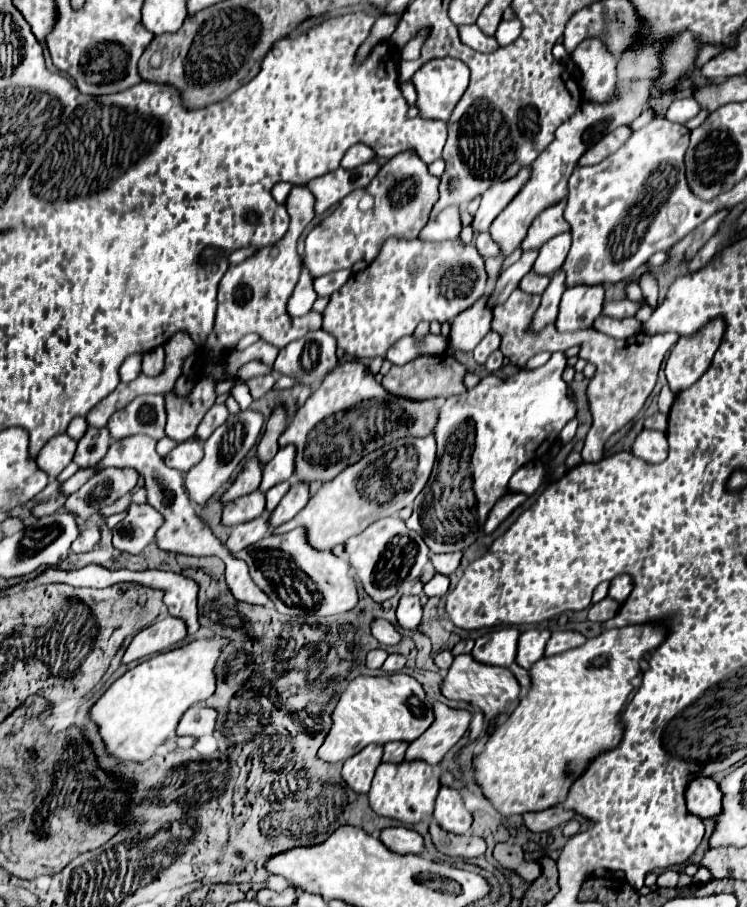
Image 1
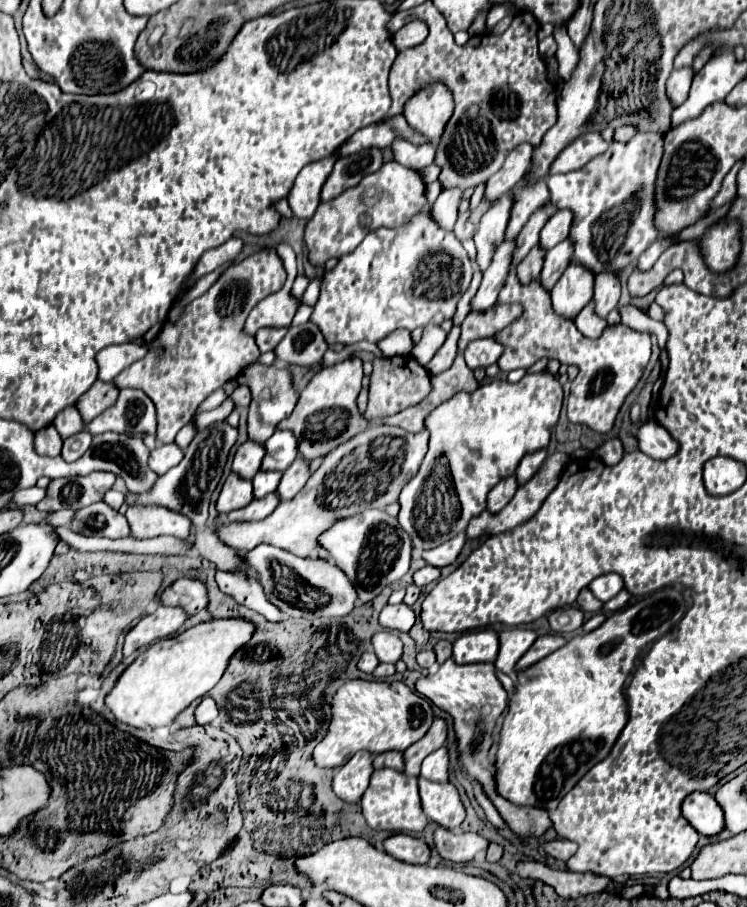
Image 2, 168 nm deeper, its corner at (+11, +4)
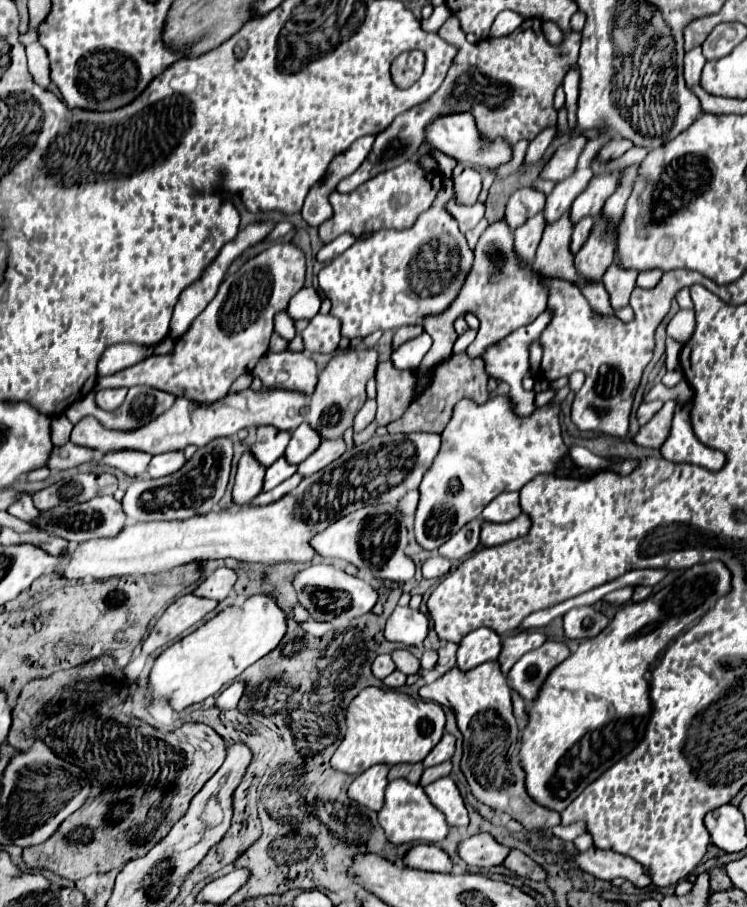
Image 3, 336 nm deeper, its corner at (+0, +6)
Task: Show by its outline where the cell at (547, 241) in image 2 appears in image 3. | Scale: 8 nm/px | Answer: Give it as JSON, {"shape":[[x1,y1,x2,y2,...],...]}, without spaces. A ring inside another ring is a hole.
{"shape":[[605,173,605,175,593,177,593,181,591,181,591,183,587,185,587,189,575,199,575,203,573,203,571,211,569,211,571,223,575,225,579,219,583,219,583,217,587,217,587,215,599,219,603,201,615,191,615,185,617,185,617,173]]}

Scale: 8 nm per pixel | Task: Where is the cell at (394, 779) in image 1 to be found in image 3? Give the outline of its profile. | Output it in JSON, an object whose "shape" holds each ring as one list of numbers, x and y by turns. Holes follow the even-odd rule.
{"shape":[[403,777,389,781,385,789,385,805,377,813,377,817,379,817,379,825,383,827,387,839,395,845,399,843,439,843,441,839,445,839,449,831,443,813,439,813,435,805,431,805,423,787,411,785,409,781,403,781]]}

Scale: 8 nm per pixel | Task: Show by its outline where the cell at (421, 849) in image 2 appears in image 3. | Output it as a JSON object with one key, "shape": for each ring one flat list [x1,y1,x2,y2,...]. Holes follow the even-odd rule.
{"shape":[[415,845,407,851,403,857,403,863,413,869,423,869,423,871,437,871,437,873,449,873,451,871,451,861,449,855,437,847,437,845]]}

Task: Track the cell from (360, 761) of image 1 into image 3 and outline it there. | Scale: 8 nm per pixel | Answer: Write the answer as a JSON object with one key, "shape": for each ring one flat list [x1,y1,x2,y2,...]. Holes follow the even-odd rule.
{"shape":[[379,763,379,765,373,765,371,769,359,773,353,779,353,783,349,785,349,799,353,799,355,803,359,803,367,809,379,811,383,807,387,771,389,771,389,765]]}

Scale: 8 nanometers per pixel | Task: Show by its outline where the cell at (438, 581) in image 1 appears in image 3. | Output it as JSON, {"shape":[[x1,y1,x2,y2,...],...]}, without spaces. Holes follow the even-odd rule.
{"shape":[[433,555,433,557,429,557,425,563,423,563,423,577,425,579,441,579,441,577,445,577,447,573,449,573,449,569,451,569,451,563,449,563,449,559,445,559,445,557,441,557,441,555]]}

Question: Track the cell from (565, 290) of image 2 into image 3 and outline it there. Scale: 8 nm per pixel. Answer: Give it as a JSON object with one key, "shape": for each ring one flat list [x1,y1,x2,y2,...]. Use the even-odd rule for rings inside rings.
{"shape":[[599,219,595,223,587,243,575,255,575,269,577,269,579,279,601,281,603,273,613,263,613,251,615,251,615,245,605,235,605,221]]}

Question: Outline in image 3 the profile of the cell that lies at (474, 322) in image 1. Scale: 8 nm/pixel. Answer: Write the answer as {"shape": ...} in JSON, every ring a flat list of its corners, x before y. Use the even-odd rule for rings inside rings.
{"shape":[[537,213,535,217,531,217,525,225,521,225,519,229,515,229,515,253,521,265,531,265,537,245,541,241,545,229,545,219,543,213]]}

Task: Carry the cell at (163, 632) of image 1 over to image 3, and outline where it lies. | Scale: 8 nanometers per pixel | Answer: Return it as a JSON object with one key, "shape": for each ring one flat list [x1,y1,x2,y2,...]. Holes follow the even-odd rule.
{"shape":[[191,593,175,599,165,609,165,613,157,619,157,623,151,627,147,639,143,641,143,653,151,655,157,647,163,647,163,645,175,641,189,627,203,621,205,615,209,615,215,607,217,607,217,601,201,599]]}

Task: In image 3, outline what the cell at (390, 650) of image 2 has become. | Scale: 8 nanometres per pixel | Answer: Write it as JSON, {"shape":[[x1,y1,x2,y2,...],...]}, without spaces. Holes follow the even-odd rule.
{"shape":[[395,649,395,651,391,653,391,659,395,661,397,669,403,671,405,675,419,673,419,659,415,659,409,649]]}

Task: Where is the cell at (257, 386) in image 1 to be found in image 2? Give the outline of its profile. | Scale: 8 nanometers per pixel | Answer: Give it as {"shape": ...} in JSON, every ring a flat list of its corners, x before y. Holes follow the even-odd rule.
{"shape":[[238,385,230,395,230,399,236,403,236,407,248,407,248,403,252,400,251,391,246,385]]}

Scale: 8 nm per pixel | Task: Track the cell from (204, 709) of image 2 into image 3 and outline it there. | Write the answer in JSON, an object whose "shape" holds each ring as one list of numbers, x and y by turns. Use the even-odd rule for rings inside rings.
{"shape":[[233,681,233,683,217,697,215,707,219,707,219,709,235,709,241,695,243,695,243,683]]}

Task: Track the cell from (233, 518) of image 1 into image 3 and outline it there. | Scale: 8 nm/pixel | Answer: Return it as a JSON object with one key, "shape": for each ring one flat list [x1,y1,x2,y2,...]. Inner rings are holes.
{"shape":[[245,451,237,467,233,503,237,505,251,503,263,491,263,477,265,477,265,467,257,463,249,451]]}

